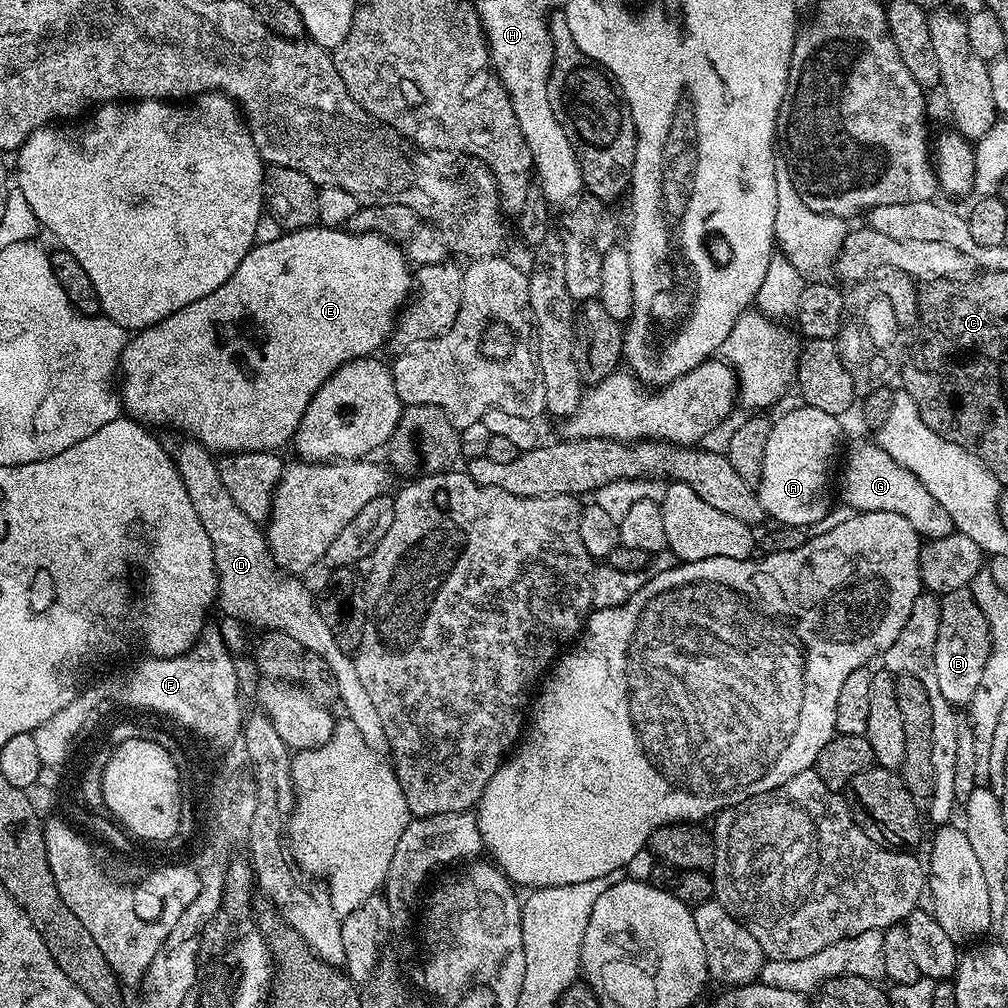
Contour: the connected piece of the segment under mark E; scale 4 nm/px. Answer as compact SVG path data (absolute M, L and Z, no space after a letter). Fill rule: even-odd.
M323 226L298 228L285 231L277 240L271 240L265 244L257 243L246 254L246 258L238 262L238 270L234 270L234 274L230 274L230 278L226 278L226 282L222 282L218 290L206 294L206 298L198 298L198 302L190 302L190 306L182 306L182 310L170 314L154 326L139 329L129 339L128 345L124 347L124 352L120 356L118 372L122 380L124 376L124 385L119 385L118 391L123 411L131 419L145 426L151 426L153 429L177 428L178 431L184 432L180 434L197 440L203 448L207 448L213 454L276 452L283 444L291 445L298 426L302 422L302 414L306 414L306 408L310 406L316 391L347 360L360 360L363 356L379 353L379 348L389 343L394 321L414 288L410 261L405 249L397 241L387 240L377 232L352 230L348 233L344 231L348 230L343 227L325 228Z

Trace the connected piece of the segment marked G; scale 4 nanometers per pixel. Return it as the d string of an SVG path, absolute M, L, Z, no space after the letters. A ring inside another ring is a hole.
M879 443L856 444L848 452L848 461L843 461L844 477L838 480L838 496L853 513L858 512L889 512L902 514L910 526L925 541L946 538L954 529L950 514L933 498L930 490L922 486L922 482L909 468L904 468L897 460L890 458ZM840 484L840 492L839 492Z

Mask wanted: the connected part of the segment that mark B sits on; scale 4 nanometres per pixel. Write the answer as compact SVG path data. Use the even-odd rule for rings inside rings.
M971 587L959 588L958 590L950 590L940 596L940 621L938 622L938 642L934 642L934 675L938 677L938 690L942 690L942 698L946 698L946 702L950 702L953 706L967 706L974 696L974 692L978 688L978 684L982 679L983 666L986 664L987 656L991 651L991 634L988 632L986 617L979 609L979 604L975 600L975 594Z

